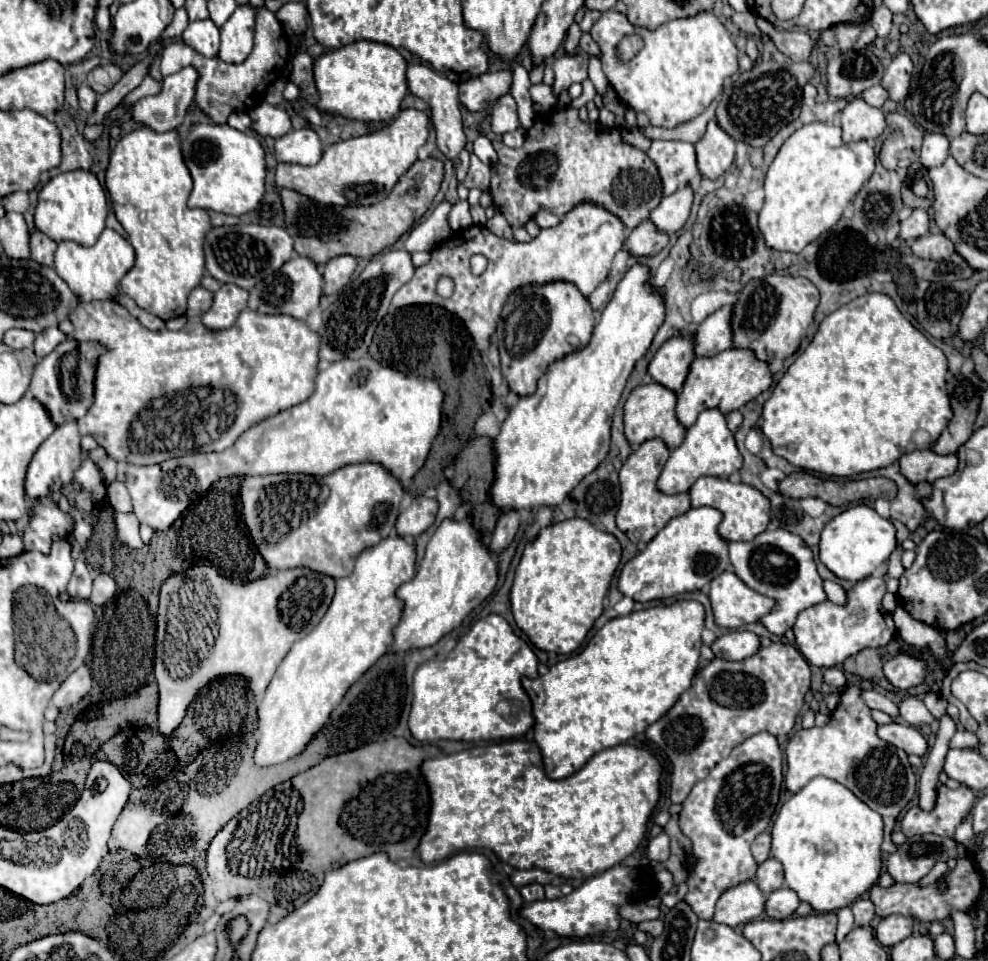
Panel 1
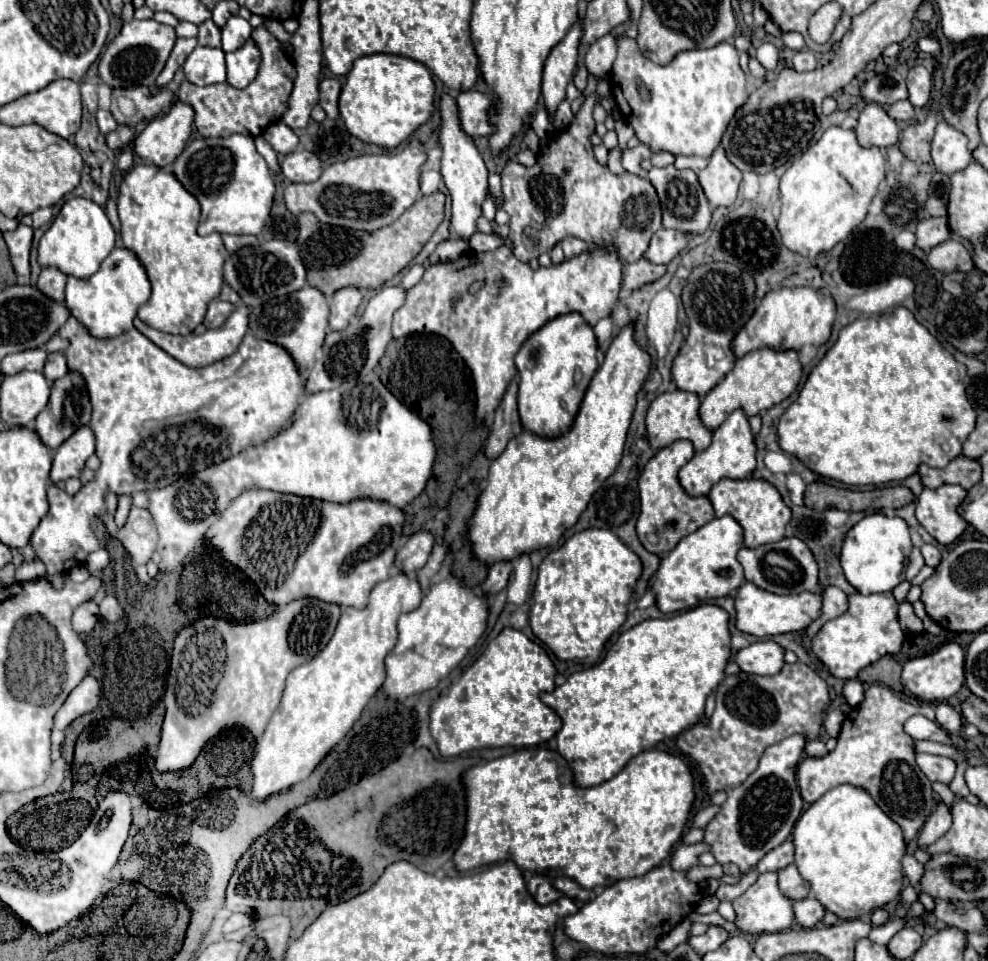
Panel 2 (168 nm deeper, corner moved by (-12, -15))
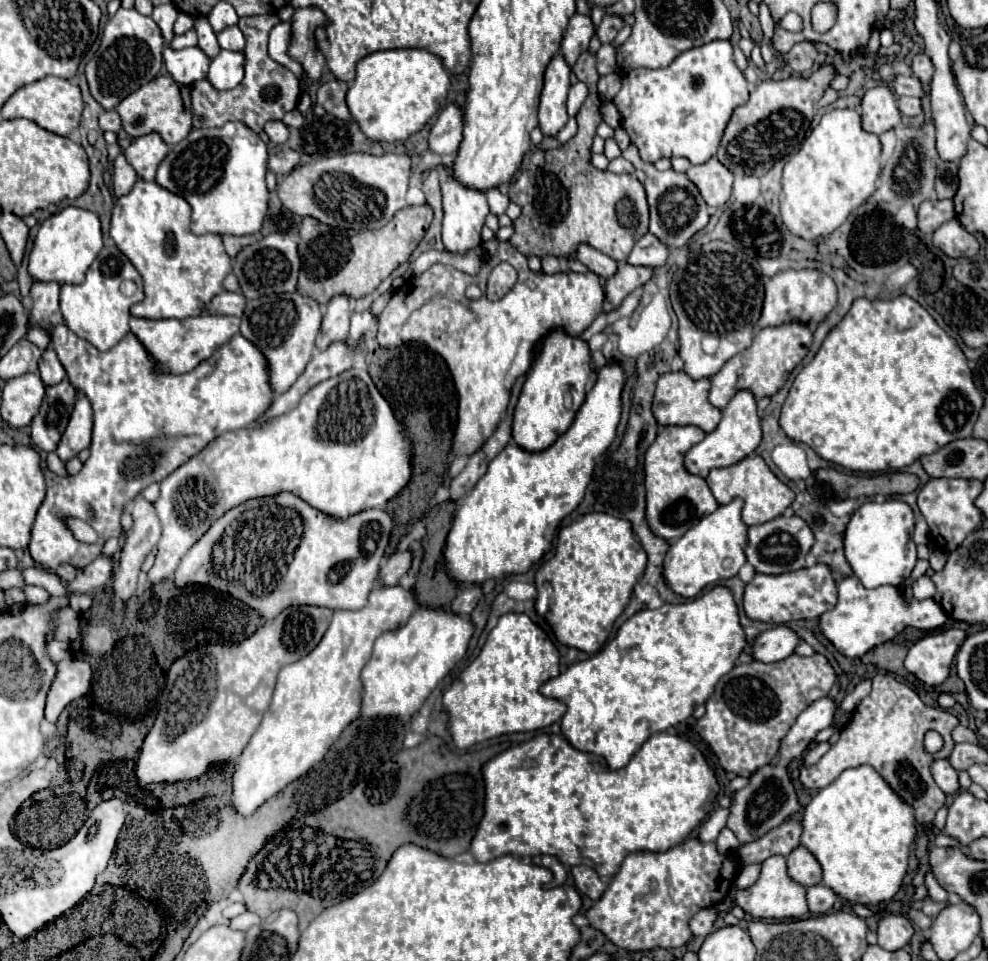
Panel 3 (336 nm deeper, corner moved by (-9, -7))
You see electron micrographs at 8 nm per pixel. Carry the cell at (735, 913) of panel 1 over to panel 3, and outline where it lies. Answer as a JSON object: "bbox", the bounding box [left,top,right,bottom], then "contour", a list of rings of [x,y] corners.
{"bbox":[730,856,808,920],"contour":[[[770,856],[762,864],[762,872],[758,882],[748,890],[730,890],[730,898],[752,918],[758,920],[796,920],[808,914],[808,900],[806,900],[806,888],[798,882],[794,882],[786,872],[786,858],[784,856]]]}

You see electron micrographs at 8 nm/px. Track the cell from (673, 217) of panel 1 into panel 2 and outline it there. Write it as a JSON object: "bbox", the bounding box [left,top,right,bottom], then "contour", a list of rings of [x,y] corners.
{"bbox":[645,228,689,264],"contour":[[[661,228],[653,234],[645,258],[649,258],[653,264],[669,264],[687,244],[689,244],[687,232]]]}

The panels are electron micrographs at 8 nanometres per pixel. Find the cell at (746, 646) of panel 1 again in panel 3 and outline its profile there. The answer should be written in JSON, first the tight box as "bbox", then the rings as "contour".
{"bbox":[752,626,800,662],"contour":[[[776,626],[776,628],[762,632],[756,638],[752,646],[752,654],[760,662],[778,662],[778,660],[788,658],[796,650],[798,642],[800,638],[792,628]]]}

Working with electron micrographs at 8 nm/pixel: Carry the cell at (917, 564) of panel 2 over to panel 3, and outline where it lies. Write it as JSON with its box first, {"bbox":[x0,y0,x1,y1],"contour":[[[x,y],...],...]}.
{"bbox":[914,516,928,544],"contour":[[[920,516],[916,522],[916,530],[914,530],[914,542],[916,544],[928,544],[928,524],[926,520]]]}

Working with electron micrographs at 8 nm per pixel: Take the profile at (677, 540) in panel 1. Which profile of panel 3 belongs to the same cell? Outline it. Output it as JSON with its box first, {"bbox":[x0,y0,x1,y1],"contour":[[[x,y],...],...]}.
{"bbox":[664,498,748,598],"contour":[[[734,498],[732,502],[720,506],[716,512],[704,516],[682,538],[670,544],[670,550],[664,558],[664,578],[676,594],[684,598],[694,598],[706,586],[736,576],[742,564],[746,564],[744,546],[748,546],[748,538],[746,538],[748,526],[742,522],[740,516],[742,506],[744,500]]]}

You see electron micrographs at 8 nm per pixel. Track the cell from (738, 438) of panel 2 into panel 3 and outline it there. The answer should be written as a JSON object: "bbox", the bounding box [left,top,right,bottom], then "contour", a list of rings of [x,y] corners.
{"bbox":[686,390,762,478],"contour":[[[738,390],[728,402],[728,406],[722,410],[722,420],[716,426],[716,430],[688,450],[686,470],[706,478],[712,468],[732,466],[742,458],[746,458],[748,454],[752,454],[760,444],[760,440],[762,440],[762,430],[760,430],[760,416],[756,410],[756,398],[750,390]]]}

